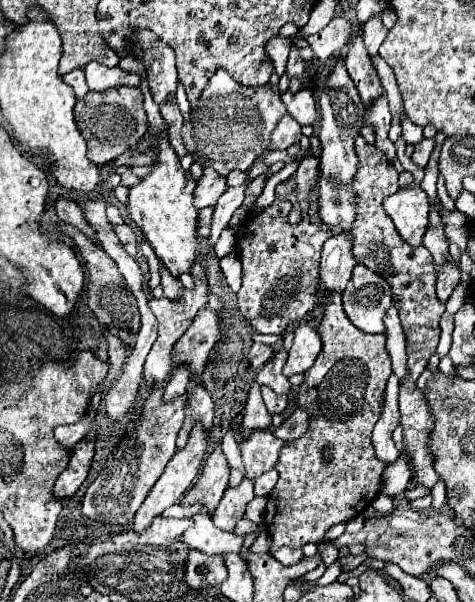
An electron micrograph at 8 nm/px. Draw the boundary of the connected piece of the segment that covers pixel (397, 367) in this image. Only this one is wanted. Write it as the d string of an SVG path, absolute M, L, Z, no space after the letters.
M391 307L385 315L385 325L387 325L387 347L389 347L389 353L391 353L391 359L393 359L393 373L405 381L407 375L409 375L409 369L407 369L407 351L405 351L405 333L403 333L403 327L401 327L401 321L399 321L399 313L397 313L397 307Z

